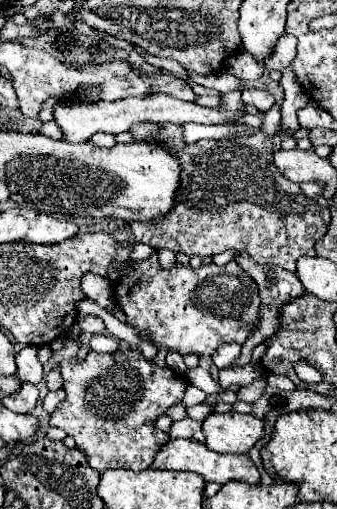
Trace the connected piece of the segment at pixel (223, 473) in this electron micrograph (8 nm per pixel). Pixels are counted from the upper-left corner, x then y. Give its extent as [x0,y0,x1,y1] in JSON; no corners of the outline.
[151,440,259,484]

